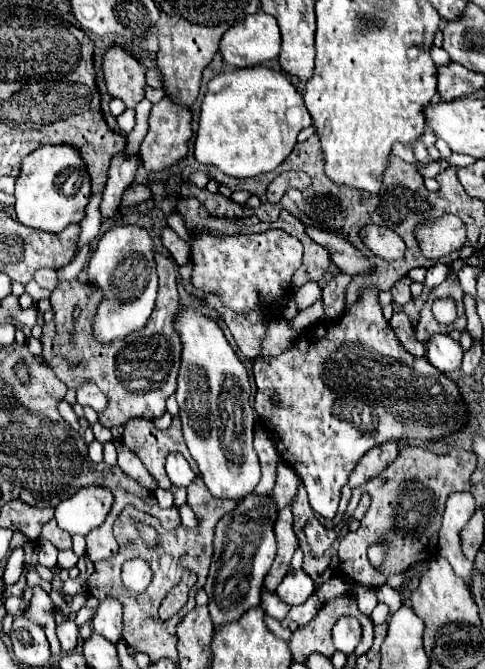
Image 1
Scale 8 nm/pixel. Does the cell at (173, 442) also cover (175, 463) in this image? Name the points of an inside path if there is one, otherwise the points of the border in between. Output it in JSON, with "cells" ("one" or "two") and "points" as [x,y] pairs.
{"cells":"two","points":[[173,487],[172,481],[168,478],[168,473],[165,469],[166,458],[171,453],[179,452],[183,454],[197,476]]}

